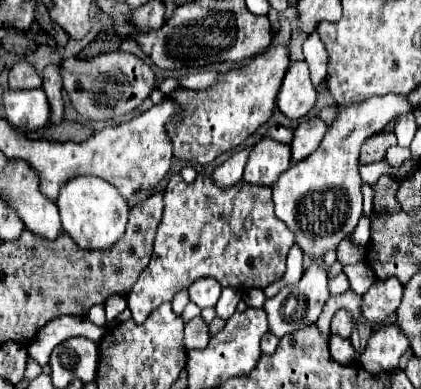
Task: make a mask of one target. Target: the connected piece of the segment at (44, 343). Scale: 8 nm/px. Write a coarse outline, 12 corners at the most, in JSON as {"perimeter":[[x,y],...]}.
{"perimeter":[[59,316],[31,342],[31,356],[49,362],[71,336],[99,342],[105,328],[77,316]]}

